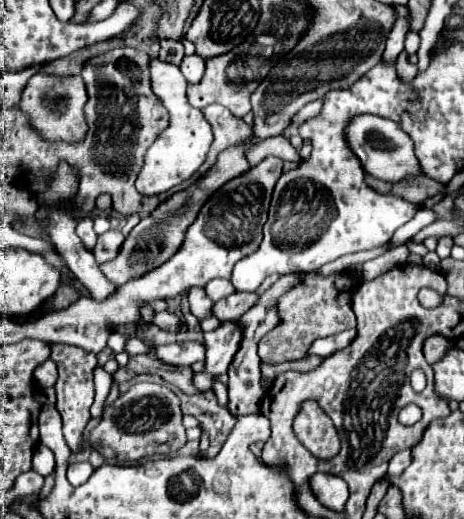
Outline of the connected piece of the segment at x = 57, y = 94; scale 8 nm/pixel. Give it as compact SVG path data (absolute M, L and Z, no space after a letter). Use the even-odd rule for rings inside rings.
M36 73L24 87L18 109L28 115L30 127L34 127L38 135L42 135L42 139L80 143L88 131L86 117L84 117L86 99L88 99L88 93L80 75L58 77L48 73Z

